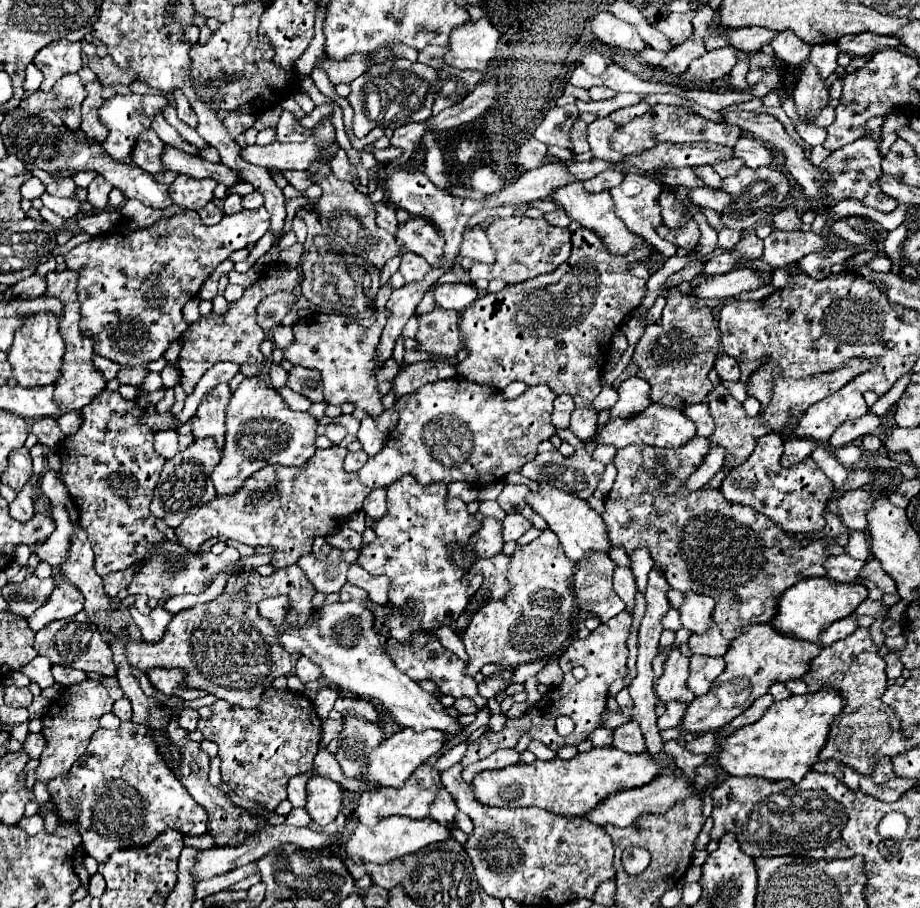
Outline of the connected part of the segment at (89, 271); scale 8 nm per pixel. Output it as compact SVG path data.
M266 208L242 210L232 216L224 216L218 224L206 226L200 222L198 212L178 212L172 218L162 218L148 228L132 230L128 224L120 222L106 232L116 240L104 240L104 234L72 248L64 260L68 270L78 274L78 300L80 300L80 330L84 336L94 340L94 352L108 360L116 360L120 366L146 366L164 356L174 340L180 340L188 324L182 318L182 306L194 298L204 284L204 280L216 270L216 266L226 260L234 250L256 244L270 226L270 216Z

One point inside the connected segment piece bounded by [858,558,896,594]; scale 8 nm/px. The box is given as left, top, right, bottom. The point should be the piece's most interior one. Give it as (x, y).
(871, 571)

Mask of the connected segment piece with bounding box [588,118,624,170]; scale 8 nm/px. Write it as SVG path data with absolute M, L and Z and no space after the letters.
M598 118L588 126L588 142L592 148L592 156L606 160L612 170L620 162L624 162L624 156L610 148L610 136L614 130L616 130L616 124L610 118Z

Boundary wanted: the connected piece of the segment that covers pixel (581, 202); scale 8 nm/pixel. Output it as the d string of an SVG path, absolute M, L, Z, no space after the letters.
M574 182L574 184L568 184L564 188L558 188L554 194L554 200L564 208L566 216L574 222L578 222L582 228L588 228L592 232L596 232L602 240L602 244L608 248L608 252L616 254L616 256L624 256L626 258L626 264L628 266L634 266L638 262L650 262L652 260L652 246L642 238L642 236L636 236L634 232L630 232L626 228L626 224L616 216L614 212L614 204L612 204L612 196L608 190L600 192L600 194L588 194L580 182Z

